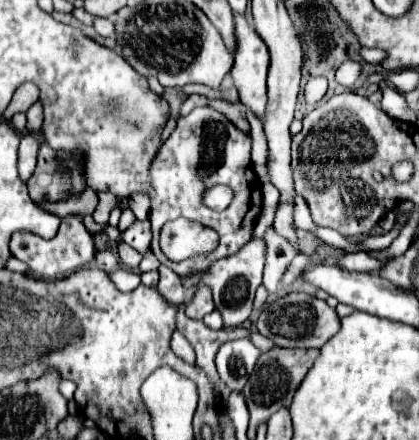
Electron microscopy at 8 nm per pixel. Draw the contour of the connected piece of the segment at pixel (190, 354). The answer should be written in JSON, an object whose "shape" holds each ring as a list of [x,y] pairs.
{"shape":[[[175,331],[171,337],[171,349],[177,357],[181,357],[187,363],[195,363],[195,349],[193,345],[187,341],[187,337],[183,337],[181,331]]]}

